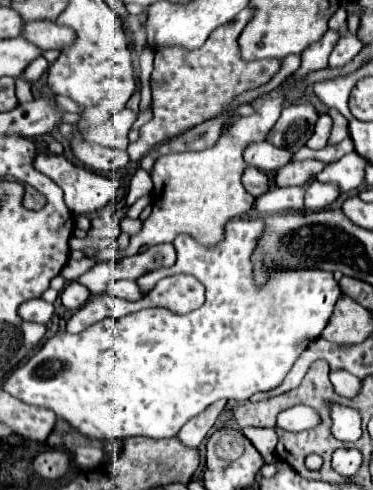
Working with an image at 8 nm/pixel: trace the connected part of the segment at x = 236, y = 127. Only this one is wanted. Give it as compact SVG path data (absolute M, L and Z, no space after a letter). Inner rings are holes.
M328 30L322 36L322 40L310 44L310 48L306 48L306 52L302 52L300 68L292 76L288 76L276 90L270 90L270 92L254 98L250 102L254 108L254 114L236 118L234 122L230 122L230 126L226 126L226 130L222 132L222 136L218 138L218 142L212 148L200 150L200 152L180 152L180 154L160 156L156 160L154 168L150 170L150 176L154 182L152 214L144 220L142 230L138 234L130 236L128 248L122 250L116 258L134 256L150 246L172 242L178 234L190 232L192 220L190 220L190 214L184 204L202 204L202 246L212 246L212 244L218 244L220 240L224 240L226 224L232 218L250 212L254 206L254 198L242 186L242 172L248 168L246 160L242 158L246 144L266 140L270 128L273 128L274 122L280 118L280 112L286 104L286 90L298 88L298 84L302 84L302 80L310 72L326 68L330 50L338 42L338 38L340 38L340 32ZM170 224L174 224L174 228L170 228Z

